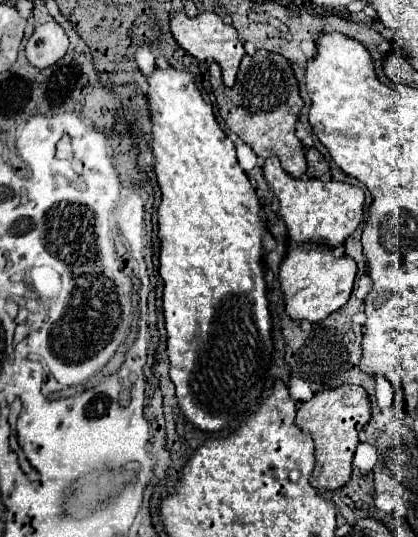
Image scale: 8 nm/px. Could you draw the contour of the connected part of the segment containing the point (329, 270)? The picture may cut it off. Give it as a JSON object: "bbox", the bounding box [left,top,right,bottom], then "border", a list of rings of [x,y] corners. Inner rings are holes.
{"bbox":[279,246,357,322],"border":[[[297,246],[293,248],[281,268],[279,268],[279,282],[285,300],[285,314],[295,322],[321,322],[331,312],[339,310],[349,302],[353,280],[355,280],[357,266],[349,256],[333,258],[333,252],[327,246]]]}

